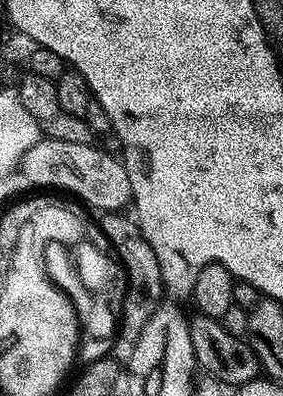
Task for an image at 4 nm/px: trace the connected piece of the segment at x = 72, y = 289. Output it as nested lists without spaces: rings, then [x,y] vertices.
[[[82,238],[69,246],[66,240],[55,240],[46,249],[46,271],[52,281],[68,296],[78,317],[83,335],[94,342],[106,342],[118,333],[122,301],[126,295],[126,272],[113,253],[101,250],[94,242]]]

